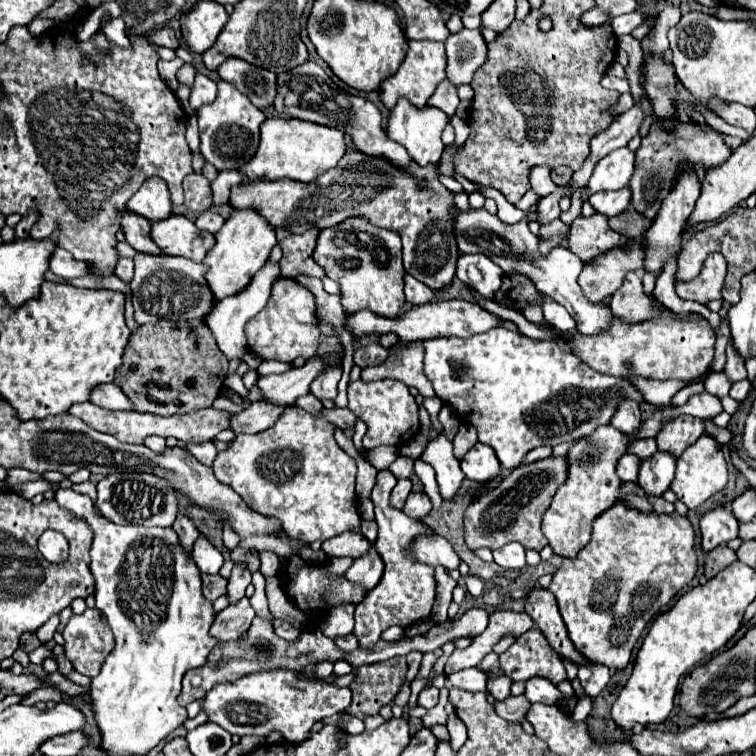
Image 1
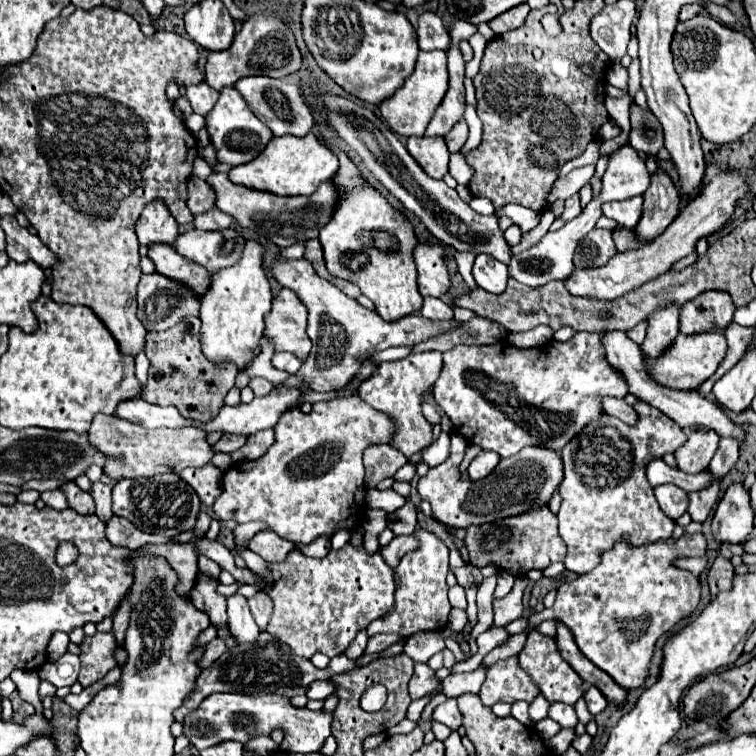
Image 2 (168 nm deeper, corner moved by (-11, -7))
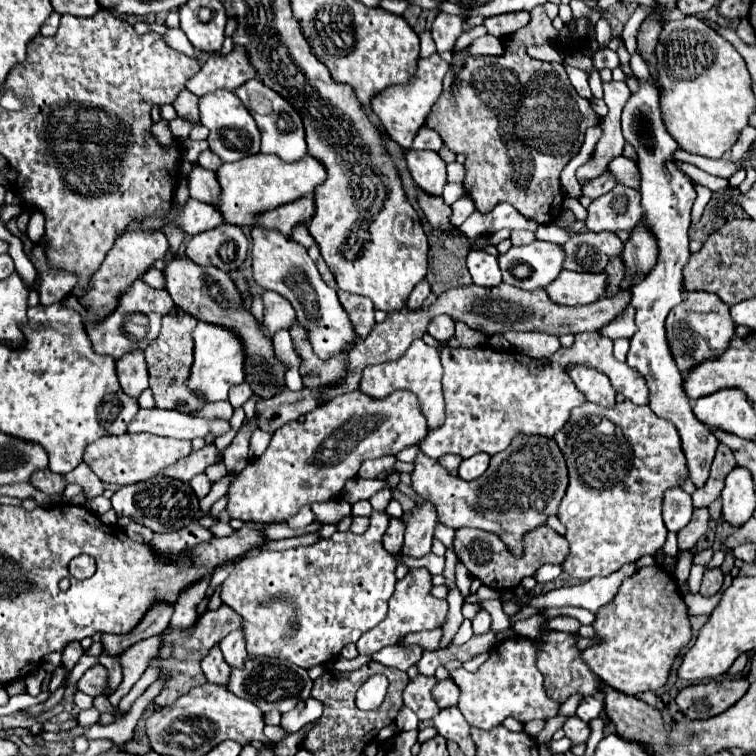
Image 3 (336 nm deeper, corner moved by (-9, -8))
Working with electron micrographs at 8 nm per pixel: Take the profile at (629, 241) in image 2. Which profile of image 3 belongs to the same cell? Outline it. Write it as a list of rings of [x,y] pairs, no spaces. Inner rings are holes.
[[[615,256],[613,260],[609,260],[609,264],[605,268],[605,274],[609,276],[609,288],[607,288],[605,296],[613,296],[613,294],[619,292],[619,284],[621,284],[623,274],[625,274],[625,266],[623,266],[621,256]]]

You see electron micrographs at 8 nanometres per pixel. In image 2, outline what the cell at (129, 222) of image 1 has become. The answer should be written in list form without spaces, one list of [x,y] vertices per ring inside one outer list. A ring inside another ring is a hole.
[[[157,245],[155,249],[149,249],[149,259],[155,263],[157,273],[181,285],[187,285],[187,289],[193,295],[203,297],[207,293],[211,283],[211,273],[201,265],[193,263],[191,259],[179,255],[171,245]]]

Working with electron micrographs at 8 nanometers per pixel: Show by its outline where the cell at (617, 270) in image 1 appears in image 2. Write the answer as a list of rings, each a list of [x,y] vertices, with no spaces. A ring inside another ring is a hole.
[[[723,171],[717,173],[703,189],[701,193],[677,215],[677,219],[667,227],[665,233],[661,233],[655,241],[639,247],[637,251],[627,251],[627,253],[617,253],[615,257],[611,257],[611,261],[605,267],[597,267],[597,269],[575,269],[571,273],[571,277],[565,281],[565,287],[571,295],[577,297],[591,297],[591,299],[605,299],[611,301],[615,297],[621,297],[623,293],[629,293],[631,289],[637,289],[639,285],[667,273],[671,269],[671,265],[683,257],[687,257],[689,253],[695,251],[695,243],[717,231],[735,211],[737,201],[741,197],[745,197],[749,191],[745,179],[733,171]]]

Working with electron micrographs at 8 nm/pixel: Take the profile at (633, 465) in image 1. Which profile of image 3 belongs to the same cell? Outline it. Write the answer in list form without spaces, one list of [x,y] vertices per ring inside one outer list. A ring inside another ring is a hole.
[[[709,478],[709,480],[705,482],[705,486],[701,486],[701,488],[697,488],[697,490],[693,492],[693,506],[695,506],[695,508],[709,506],[713,500],[719,498],[721,490],[723,490],[723,482]]]

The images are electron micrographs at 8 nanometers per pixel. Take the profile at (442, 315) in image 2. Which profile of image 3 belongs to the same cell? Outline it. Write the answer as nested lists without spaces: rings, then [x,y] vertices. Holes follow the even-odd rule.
[[[439,314],[437,318],[433,318],[433,322],[429,322],[427,332],[437,340],[449,340],[455,334],[455,322],[449,316]]]

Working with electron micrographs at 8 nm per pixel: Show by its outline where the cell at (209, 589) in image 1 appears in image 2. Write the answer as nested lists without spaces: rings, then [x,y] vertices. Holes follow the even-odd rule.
[[[209,577],[197,579],[195,587],[191,589],[191,601],[199,611],[209,615],[211,625],[217,629],[217,637],[223,639],[227,651],[231,651],[235,647],[235,641],[229,637],[227,629],[227,597],[215,591],[217,583],[219,581],[213,581]]]

